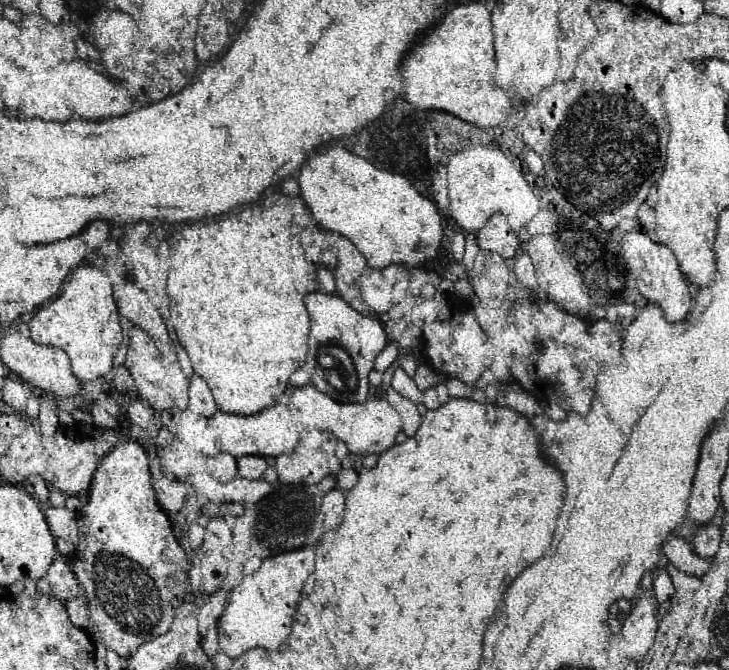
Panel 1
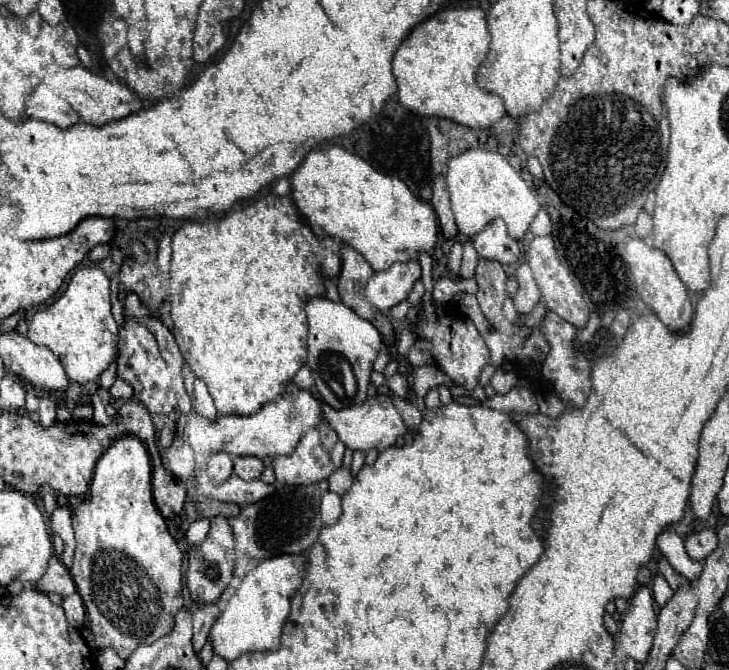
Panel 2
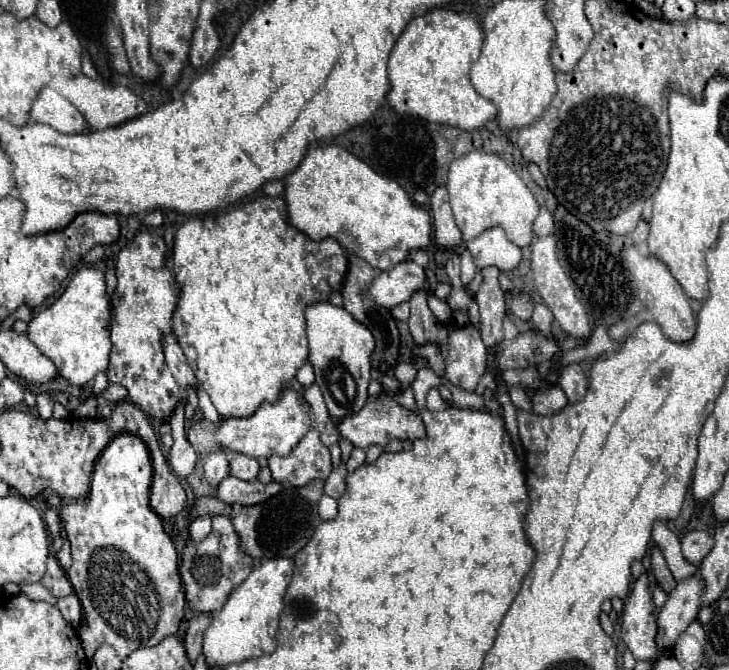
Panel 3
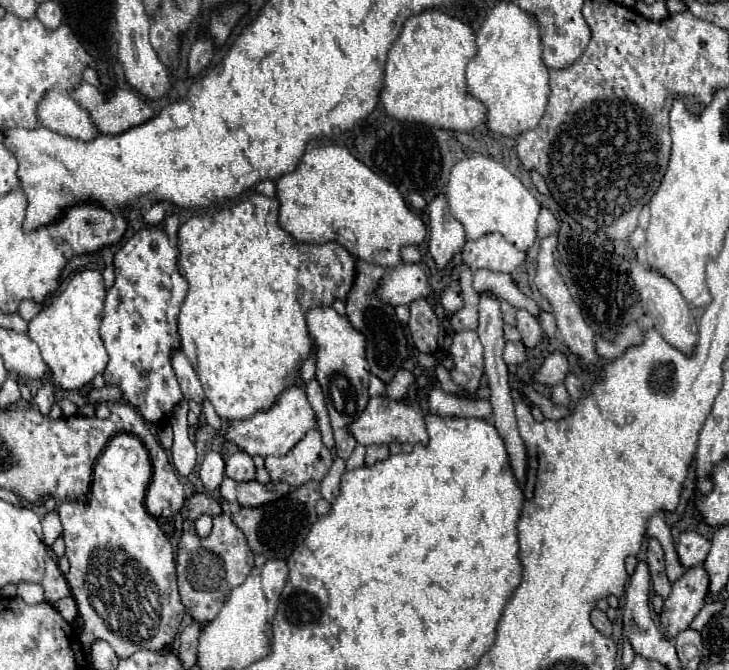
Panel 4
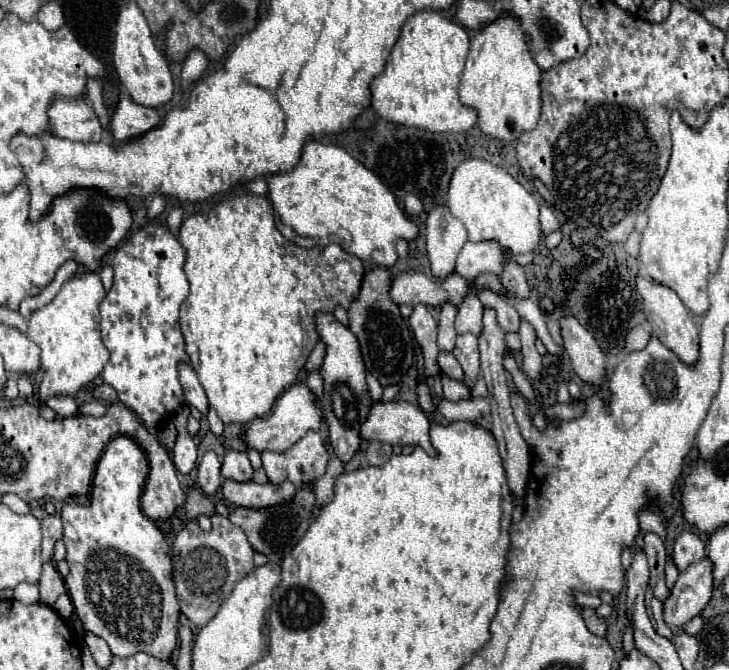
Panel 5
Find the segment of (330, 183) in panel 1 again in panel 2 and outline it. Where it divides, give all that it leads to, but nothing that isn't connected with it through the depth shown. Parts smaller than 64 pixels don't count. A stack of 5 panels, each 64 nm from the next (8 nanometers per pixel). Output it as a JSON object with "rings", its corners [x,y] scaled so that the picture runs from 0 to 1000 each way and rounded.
{"rings":[[[468,218],[425,224],[420,239],[398,263],[398,281],[406,313],[436,355],[464,355],[472,367],[491,373],[513,403],[532,403],[538,394],[560,391],[560,385],[571,385],[579,373],[590,376],[598,367],[598,325],[593,310],[571,296],[551,269],[521,260],[505,242]]]}

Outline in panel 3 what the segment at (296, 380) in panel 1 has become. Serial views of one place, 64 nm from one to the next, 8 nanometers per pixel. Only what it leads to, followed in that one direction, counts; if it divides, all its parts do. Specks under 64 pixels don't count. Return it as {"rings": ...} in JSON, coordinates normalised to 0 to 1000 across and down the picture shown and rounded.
{"rings":[[[420,540],[420,543],[409,552],[406,564],[409,564],[409,570],[412,570],[417,579],[422,579],[425,573],[431,573],[431,552],[428,552],[428,543]]]}

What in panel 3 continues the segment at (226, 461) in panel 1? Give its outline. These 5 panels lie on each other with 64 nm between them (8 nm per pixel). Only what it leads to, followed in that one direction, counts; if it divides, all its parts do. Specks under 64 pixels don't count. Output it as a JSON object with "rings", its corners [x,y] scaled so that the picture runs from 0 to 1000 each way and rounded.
{"rings":[[[305,672],[280,684],[280,713],[288,725],[299,725],[313,710],[313,681]]]}

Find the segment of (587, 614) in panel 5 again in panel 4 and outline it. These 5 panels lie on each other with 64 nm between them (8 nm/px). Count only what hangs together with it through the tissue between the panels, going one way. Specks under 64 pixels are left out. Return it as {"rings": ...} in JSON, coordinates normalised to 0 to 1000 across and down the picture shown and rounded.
{"rings":[[[815,907],[815,910],[809,913],[809,928],[812,928],[812,934],[815,934],[815,937],[818,937],[823,946],[829,946],[829,949],[837,949],[837,946],[840,946],[837,925],[831,922],[831,916],[829,916],[826,910]]]}

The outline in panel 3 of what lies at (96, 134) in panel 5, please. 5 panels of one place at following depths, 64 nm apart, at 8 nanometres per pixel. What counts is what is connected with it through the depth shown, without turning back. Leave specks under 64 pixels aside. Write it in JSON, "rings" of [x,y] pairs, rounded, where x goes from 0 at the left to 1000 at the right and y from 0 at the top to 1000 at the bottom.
{"rings":[[[66,128],[58,131],[52,146],[47,149],[41,176],[47,182],[66,185],[74,194],[82,194],[85,200],[115,200],[123,194],[118,176],[104,164],[104,158],[99,158],[93,146]]]}

